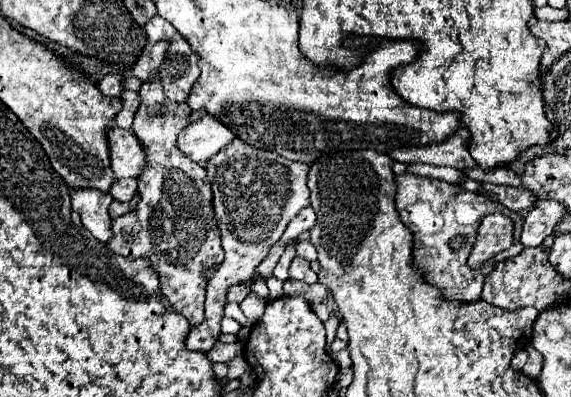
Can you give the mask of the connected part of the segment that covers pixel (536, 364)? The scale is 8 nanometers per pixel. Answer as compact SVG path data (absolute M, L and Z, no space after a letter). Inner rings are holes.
M533 345L527 347L527 353L529 353L529 361L525 363L523 373L525 373L525 375L531 375L533 379L537 379L537 377L541 375L541 369L543 369L543 357L541 357L541 353L537 353L537 351L533 349Z

